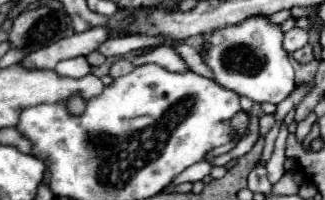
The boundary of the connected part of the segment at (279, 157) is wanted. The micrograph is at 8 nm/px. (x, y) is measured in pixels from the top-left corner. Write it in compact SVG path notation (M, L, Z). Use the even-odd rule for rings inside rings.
M281 123L281 129L279 129L279 137L275 141L275 151L273 151L273 157L269 159L267 163L267 177L271 183L277 183L285 169L283 169L283 163L285 163L285 139L287 139L289 131L287 131L287 125Z

